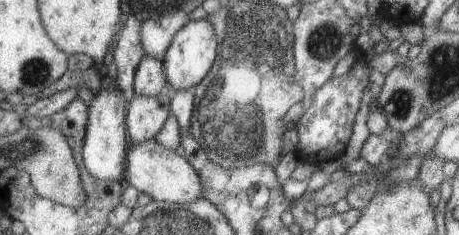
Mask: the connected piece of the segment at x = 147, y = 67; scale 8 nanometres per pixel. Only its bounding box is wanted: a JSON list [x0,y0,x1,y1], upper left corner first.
[134,56,166,96]

